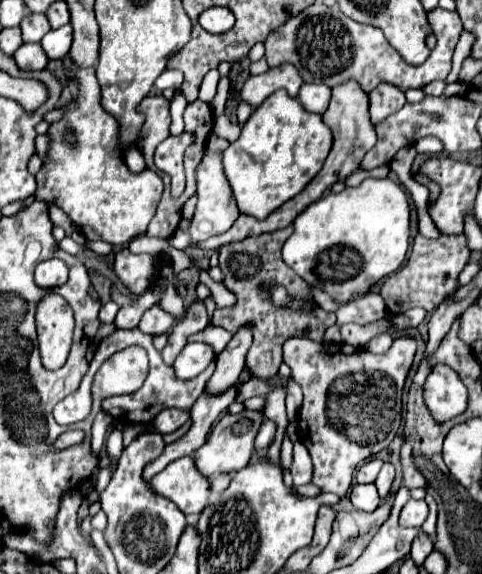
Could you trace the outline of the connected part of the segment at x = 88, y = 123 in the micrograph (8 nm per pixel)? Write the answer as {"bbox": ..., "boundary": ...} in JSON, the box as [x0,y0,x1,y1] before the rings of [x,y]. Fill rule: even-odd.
{"bbox":[35,55,163,245],"boundary":[[[69,55],[63,59],[63,65],[65,65],[67,77],[77,83],[79,95],[71,101],[71,103],[75,103],[75,109],[67,111],[61,121],[55,121],[55,123],[49,125],[49,131],[47,131],[49,153],[43,161],[41,171],[35,175],[37,177],[35,197],[39,201],[49,203],[49,205],[61,207],[69,215],[73,225],[87,239],[101,239],[101,241],[107,241],[111,245],[125,245],[133,237],[143,235],[147,231],[147,225],[151,223],[151,219],[155,215],[155,209],[157,209],[157,203],[159,203],[161,193],[163,193],[163,181],[157,173],[153,173],[149,169],[135,175],[127,169],[125,161],[117,161],[117,157],[113,157],[113,141],[117,141],[117,121],[113,121],[113,117],[109,117],[109,113],[105,113],[99,105],[99,83],[95,79],[95,67],[79,69],[79,67],[73,65]],[[69,127],[76,136],[76,146],[73,148],[66,148],[65,143],[61,141],[61,133]]]}

